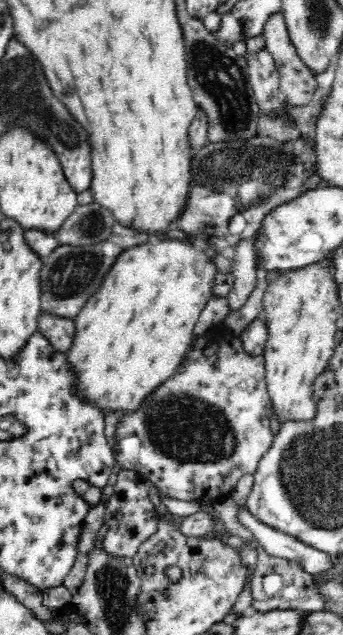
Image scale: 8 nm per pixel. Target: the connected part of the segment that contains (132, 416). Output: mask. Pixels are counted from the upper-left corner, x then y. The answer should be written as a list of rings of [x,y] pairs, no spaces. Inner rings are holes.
[[[222,321],[217,327],[206,330],[202,336],[196,336],[192,340],[192,346],[186,352],[186,356],[180,361],[176,367],[175,374],[164,380],[158,386],[155,386],[133,410],[120,415],[120,422],[116,426],[114,432],[114,440],[112,440],[112,454],[115,464],[120,468],[130,469],[140,473],[148,483],[153,484],[158,491],[162,491],[164,498],[172,498],[172,500],[203,501],[203,504],[212,505],[220,502],[220,500],[230,497],[242,475],[252,475],[256,470],[258,461],[271,445],[274,431],[271,430],[267,417],[266,403],[269,398],[268,387],[265,379],[265,360],[262,355],[249,354],[244,349],[241,337],[234,336],[234,332],[230,330],[226,323]]]

